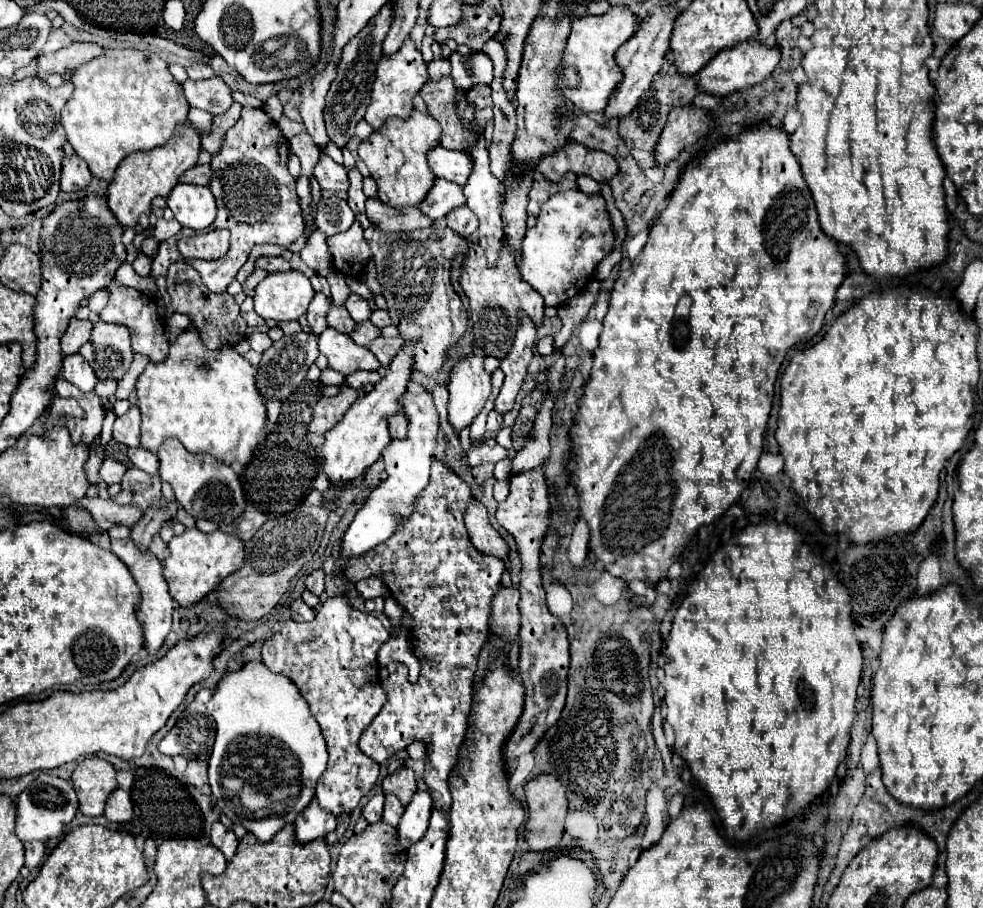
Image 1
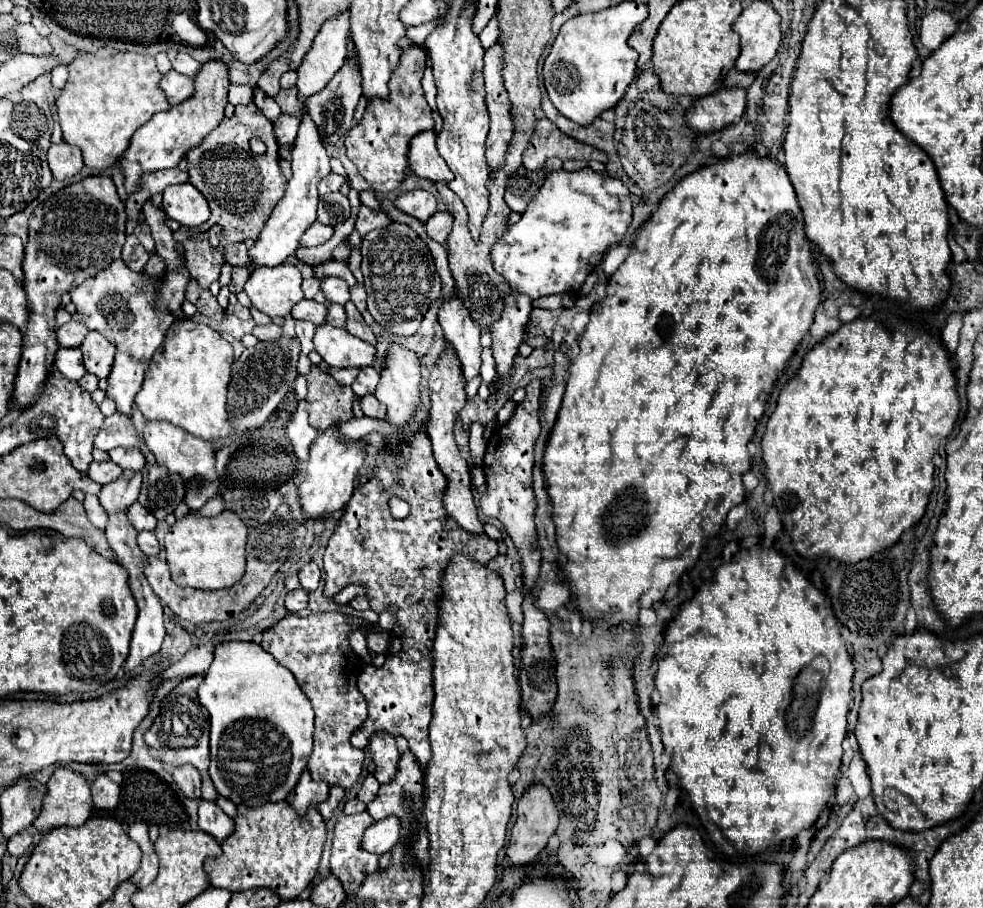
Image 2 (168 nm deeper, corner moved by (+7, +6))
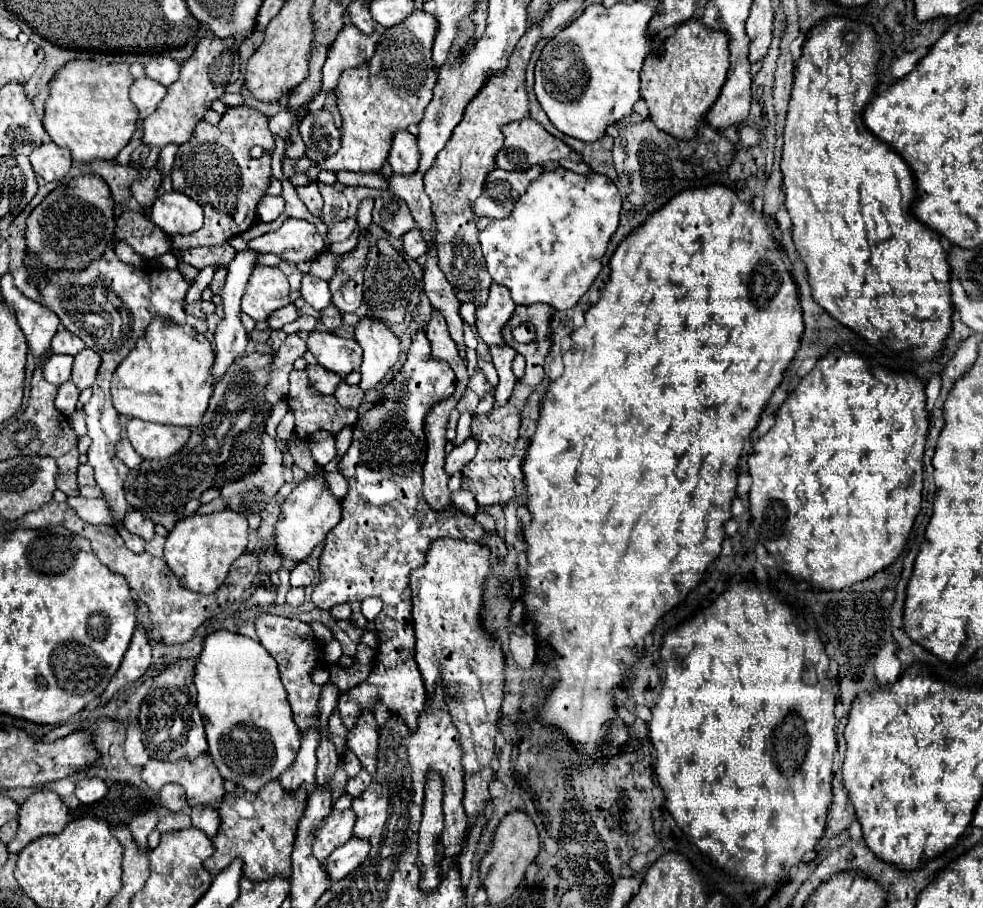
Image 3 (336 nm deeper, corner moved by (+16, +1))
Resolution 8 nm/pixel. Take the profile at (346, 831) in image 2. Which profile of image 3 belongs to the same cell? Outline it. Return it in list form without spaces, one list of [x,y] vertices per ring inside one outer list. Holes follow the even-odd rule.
[[[332,810],[322,826],[318,826],[316,840],[312,846],[314,858],[324,862],[340,844],[348,842],[352,838],[352,828],[354,828],[356,816],[352,810]]]

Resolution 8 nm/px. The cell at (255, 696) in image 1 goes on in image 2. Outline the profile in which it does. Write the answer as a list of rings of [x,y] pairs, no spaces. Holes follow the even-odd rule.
[[[227,641],[215,647],[215,659],[207,669],[203,683],[199,685],[199,701],[211,715],[211,763],[207,771],[215,785],[215,791],[235,805],[243,805],[249,809],[255,809],[263,803],[285,801],[297,785],[301,773],[307,769],[307,761],[313,751],[313,709],[307,695],[297,685],[293,673],[281,667],[271,657],[271,653],[267,653],[257,643]]]

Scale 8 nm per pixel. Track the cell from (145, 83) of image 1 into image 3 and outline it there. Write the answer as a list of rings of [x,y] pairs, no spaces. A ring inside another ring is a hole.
[[[78,58],[72,62],[66,62],[50,80],[50,94],[44,102],[44,118],[42,118],[44,130],[50,134],[54,144],[70,148],[72,158],[78,162],[90,162],[92,158],[98,158],[98,160],[116,158],[116,154],[130,142],[138,124],[138,110],[128,98],[130,96],[128,90],[132,82],[134,78],[130,76],[126,62],[106,64],[106,66],[94,60],[78,60]]]

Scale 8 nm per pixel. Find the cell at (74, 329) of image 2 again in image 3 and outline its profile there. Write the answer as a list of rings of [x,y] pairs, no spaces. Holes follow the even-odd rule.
[[[58,330],[56,336],[54,336],[54,340],[52,340],[52,352],[54,354],[70,354],[70,356],[76,356],[84,348],[86,348],[84,342],[78,336],[74,336],[72,332],[68,332],[68,330]]]

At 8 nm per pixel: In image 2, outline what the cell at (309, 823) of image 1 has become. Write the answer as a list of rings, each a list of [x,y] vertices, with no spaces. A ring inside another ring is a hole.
[[[305,771],[301,775],[301,781],[297,783],[297,787],[293,789],[293,793],[289,793],[287,803],[297,811],[297,815],[303,817],[311,807],[317,807],[319,803],[327,801],[327,797],[329,797],[327,785],[313,781],[309,771]]]

